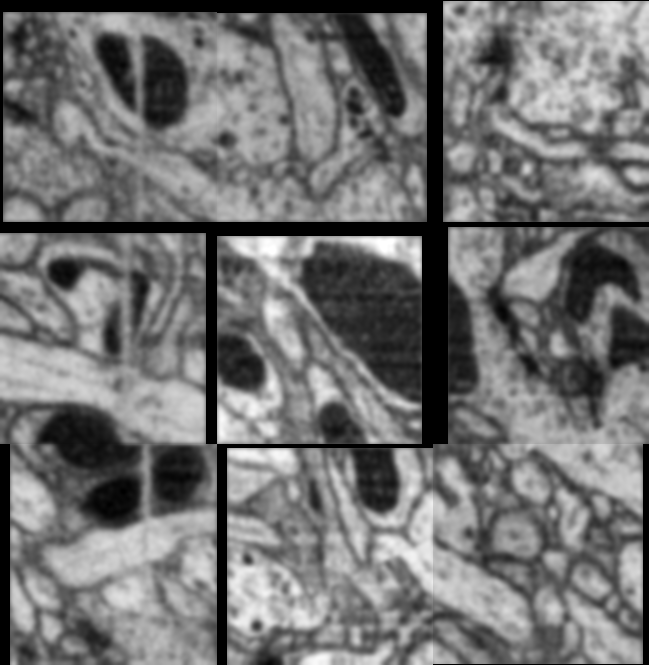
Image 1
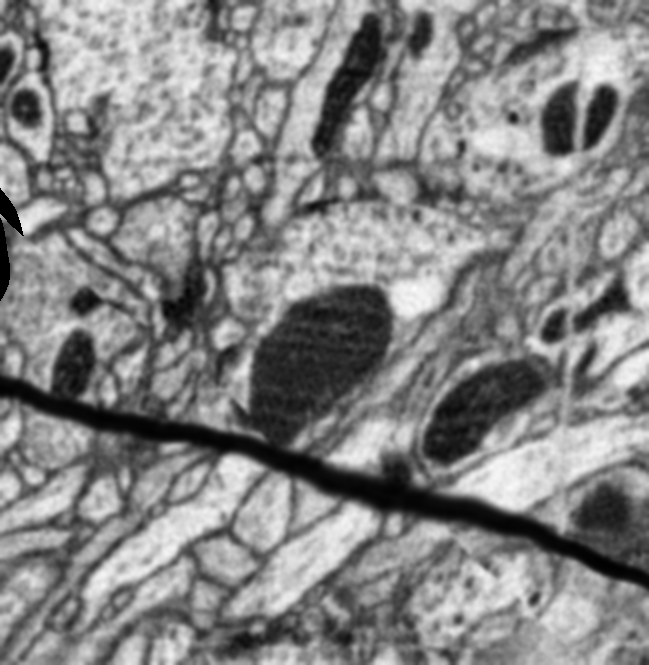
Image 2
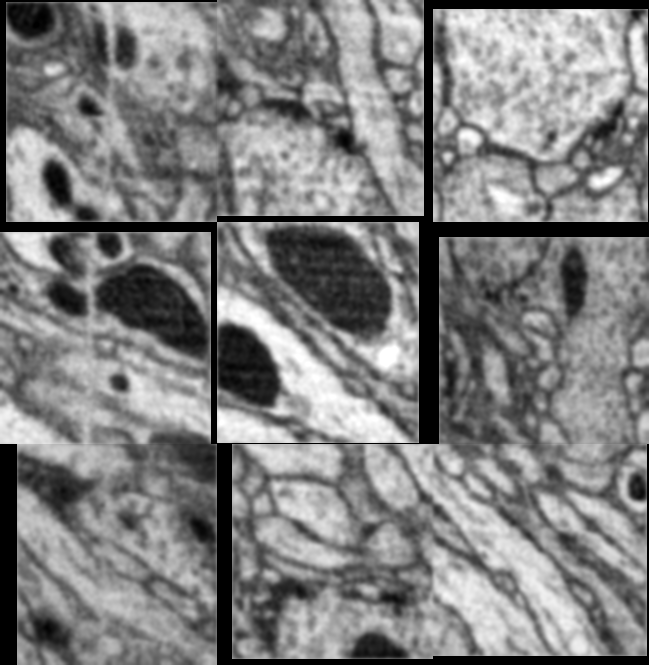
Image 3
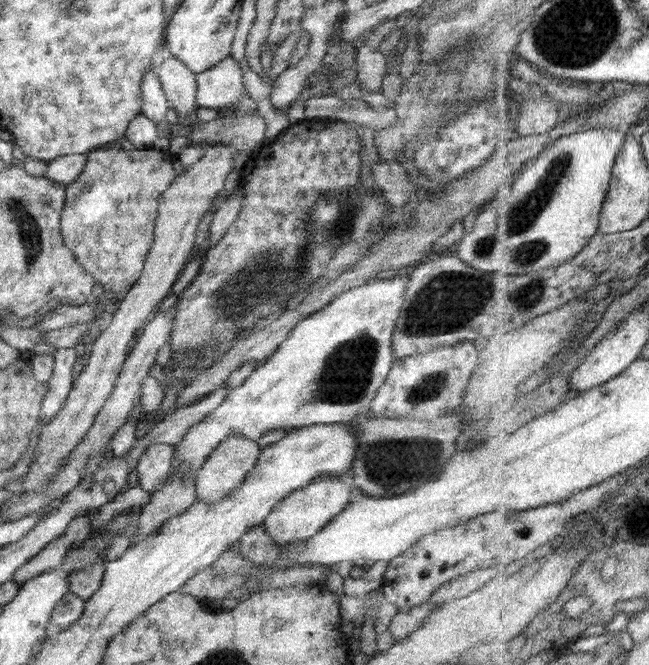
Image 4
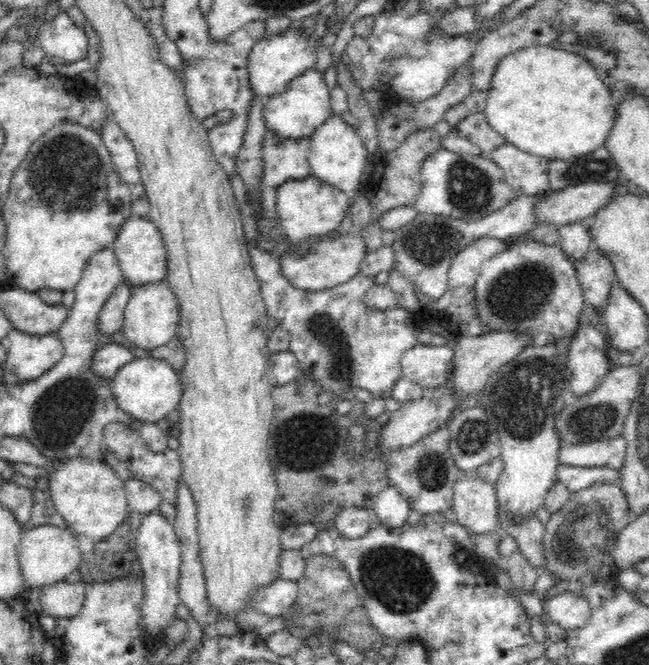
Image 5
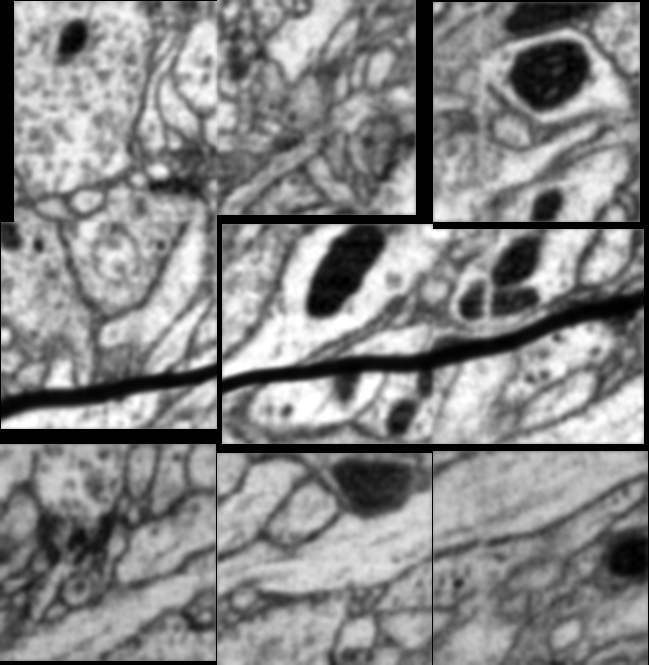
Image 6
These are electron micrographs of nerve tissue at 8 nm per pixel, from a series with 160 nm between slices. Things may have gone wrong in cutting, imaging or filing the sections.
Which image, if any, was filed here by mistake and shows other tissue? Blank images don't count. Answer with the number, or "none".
5

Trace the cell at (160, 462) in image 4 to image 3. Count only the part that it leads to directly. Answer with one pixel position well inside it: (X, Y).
(450, 456)

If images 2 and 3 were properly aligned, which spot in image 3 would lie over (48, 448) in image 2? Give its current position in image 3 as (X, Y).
(599, 445)

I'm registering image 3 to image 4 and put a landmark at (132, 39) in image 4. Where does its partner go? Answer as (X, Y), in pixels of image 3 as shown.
(473, 43)

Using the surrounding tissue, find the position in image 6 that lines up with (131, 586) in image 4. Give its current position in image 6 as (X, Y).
(114, 600)

